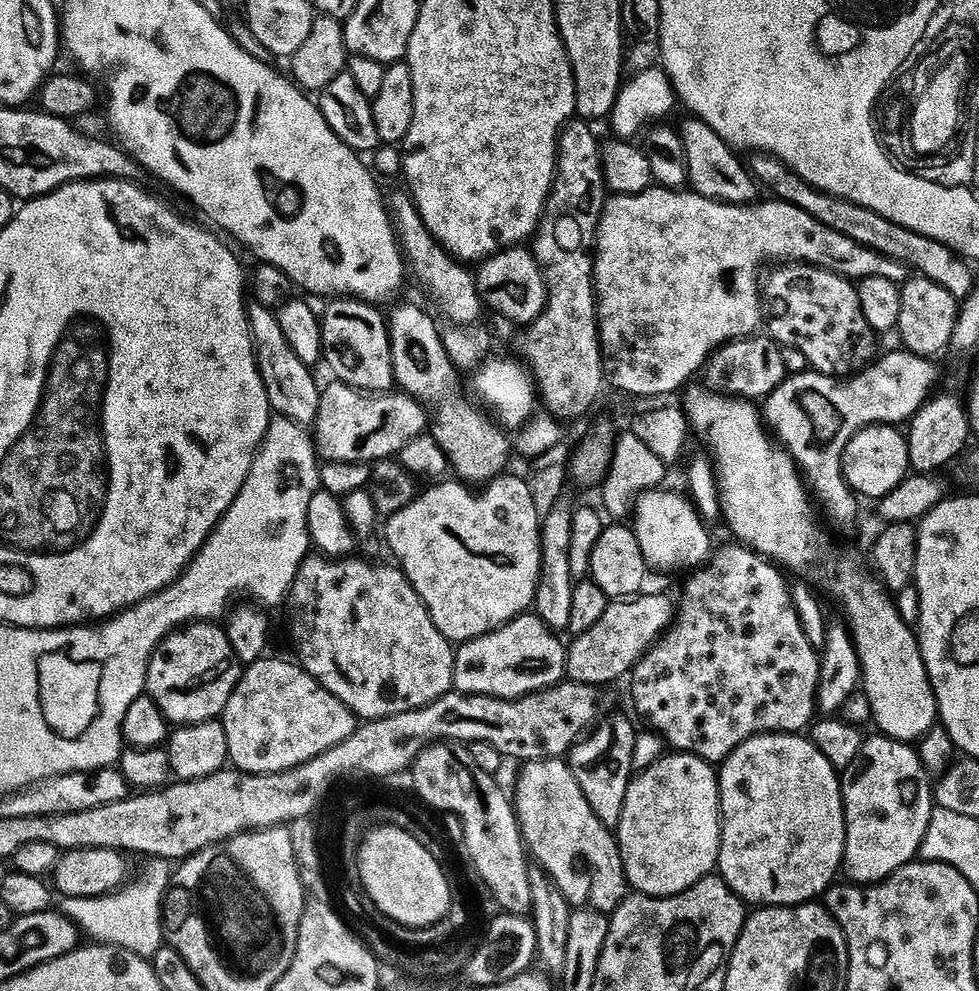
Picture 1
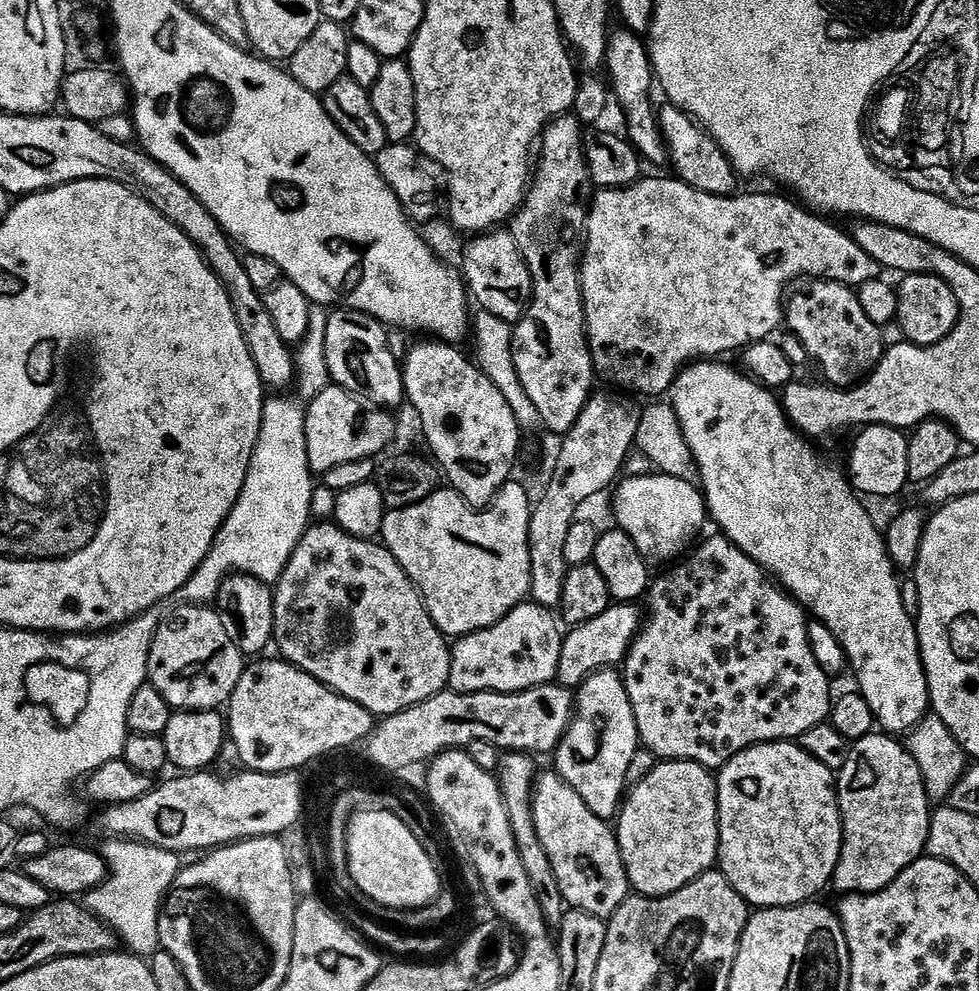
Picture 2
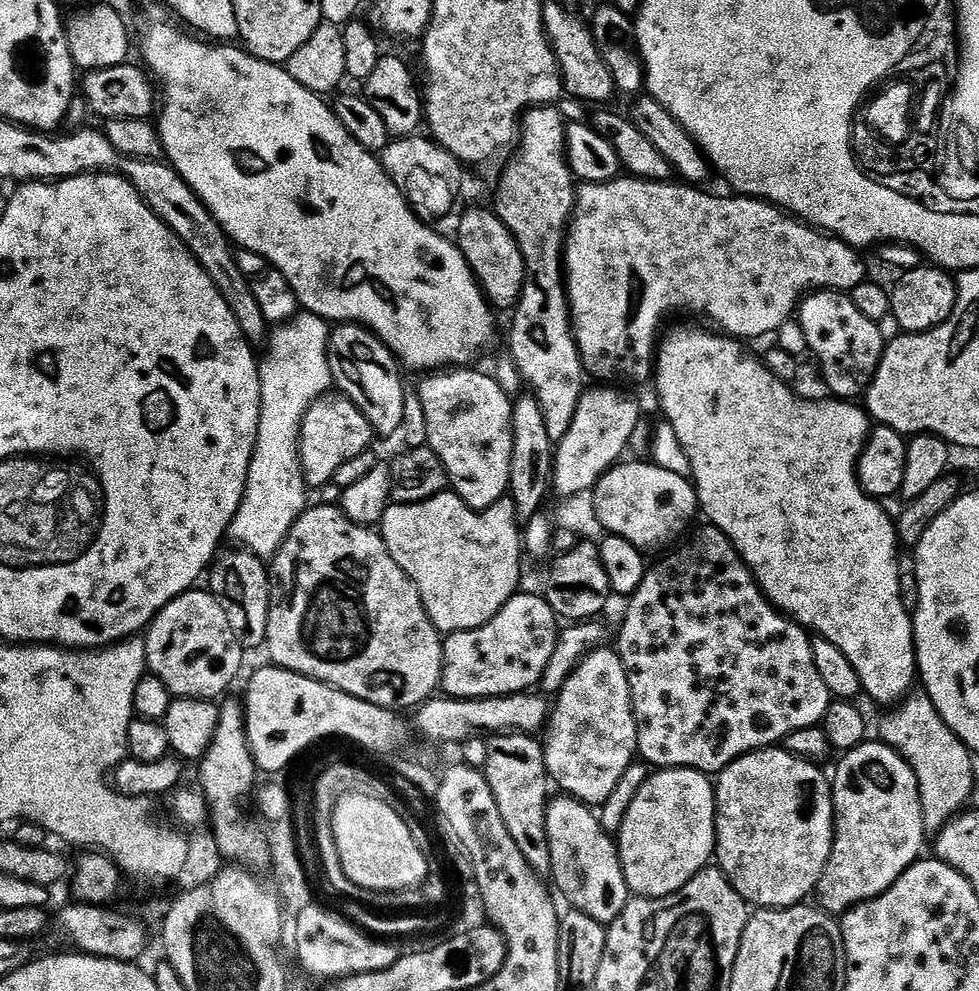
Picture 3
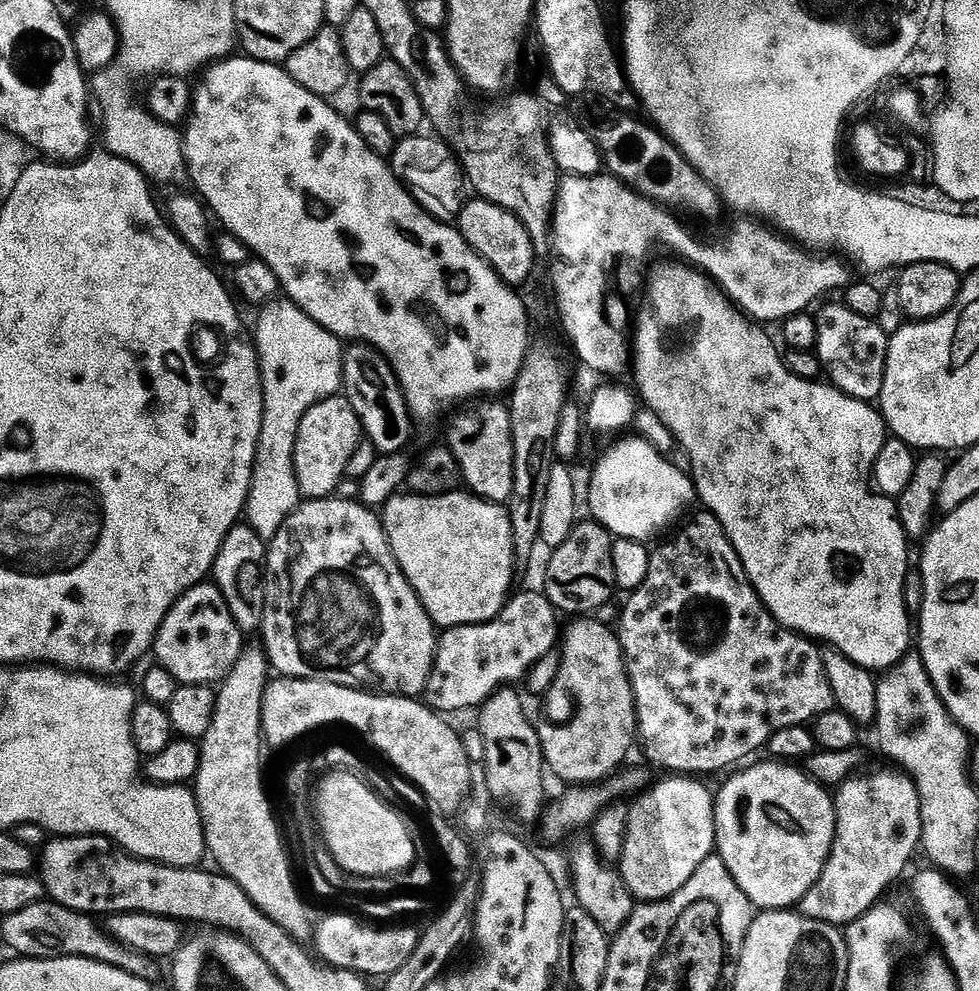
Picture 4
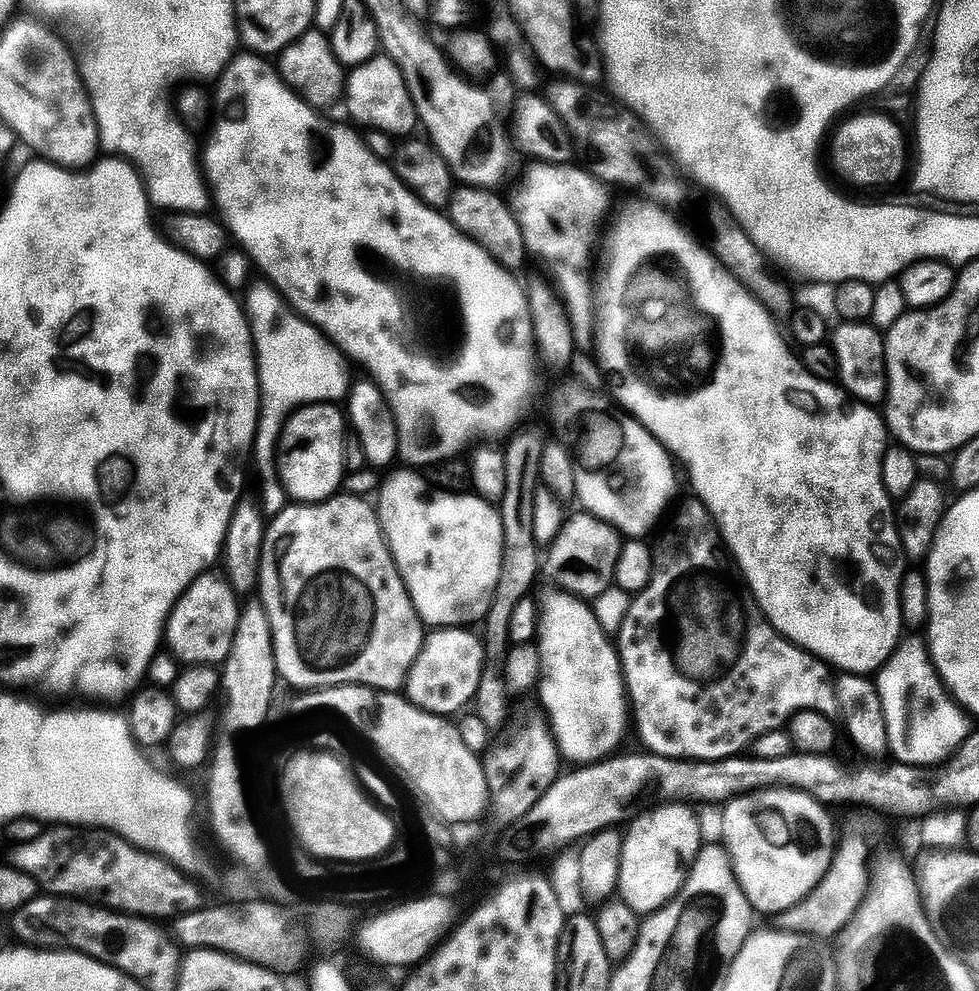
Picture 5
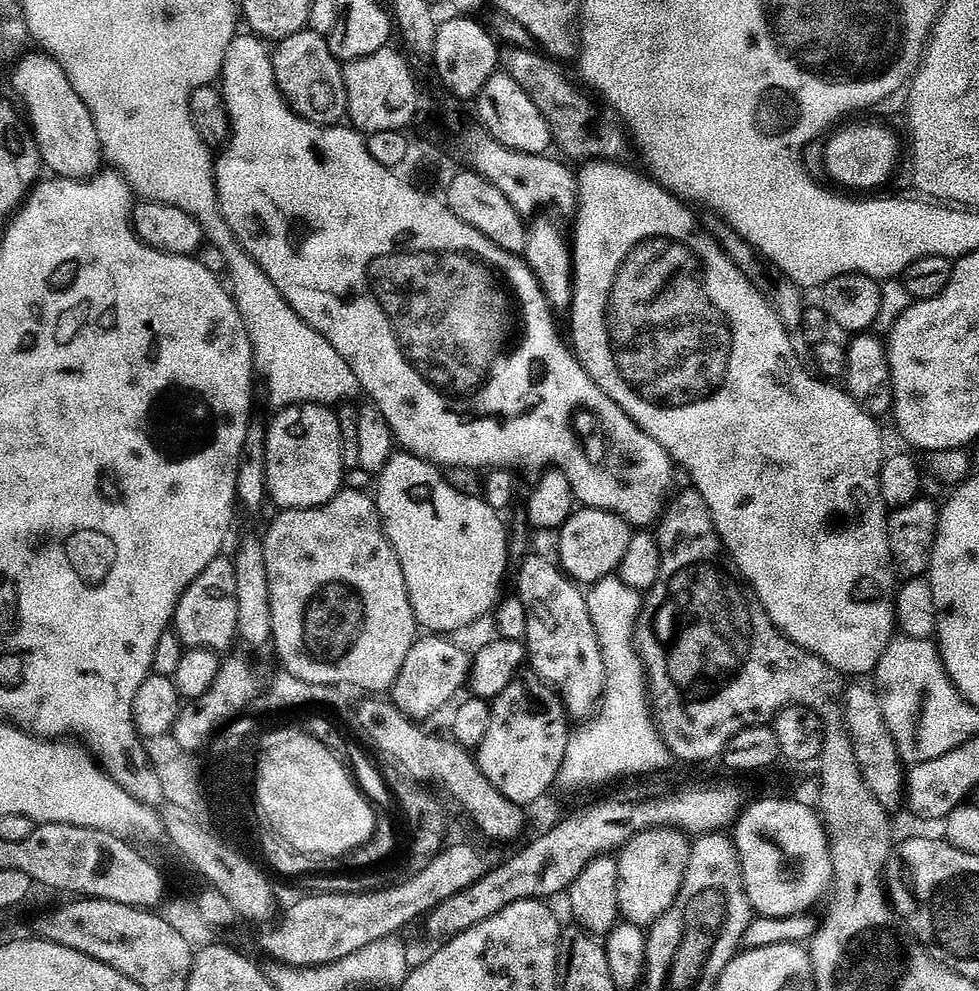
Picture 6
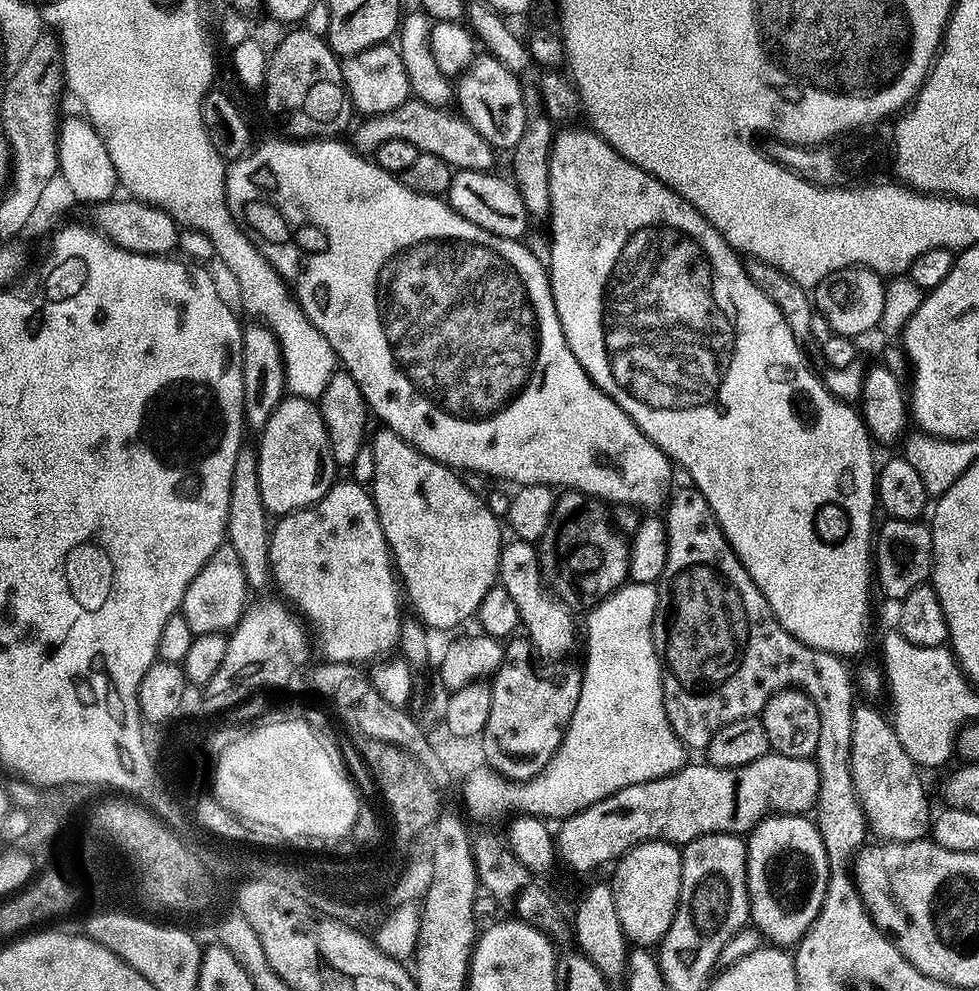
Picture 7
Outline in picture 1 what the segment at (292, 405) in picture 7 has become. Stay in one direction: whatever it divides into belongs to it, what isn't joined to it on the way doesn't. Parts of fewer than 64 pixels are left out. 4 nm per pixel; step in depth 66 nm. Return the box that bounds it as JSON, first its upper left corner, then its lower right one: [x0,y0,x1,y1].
[314,382,430,464]

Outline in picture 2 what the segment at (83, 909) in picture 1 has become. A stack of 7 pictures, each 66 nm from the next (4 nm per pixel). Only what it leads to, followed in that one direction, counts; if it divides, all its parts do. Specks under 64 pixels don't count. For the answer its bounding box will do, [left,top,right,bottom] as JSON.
[87,838,181,957]

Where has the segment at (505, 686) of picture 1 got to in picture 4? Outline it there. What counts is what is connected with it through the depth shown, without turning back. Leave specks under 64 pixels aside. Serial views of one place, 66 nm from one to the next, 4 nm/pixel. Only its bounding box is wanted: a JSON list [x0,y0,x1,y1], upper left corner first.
[424,591,558,714]

